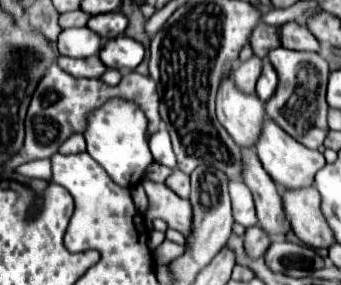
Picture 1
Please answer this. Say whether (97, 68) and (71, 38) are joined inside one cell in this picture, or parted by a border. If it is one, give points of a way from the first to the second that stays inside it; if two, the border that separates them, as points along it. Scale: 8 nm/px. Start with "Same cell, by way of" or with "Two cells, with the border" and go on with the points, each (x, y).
Two cells, with the border (61, 56), (68, 56), (80, 59), (86, 59), (86, 57), (99, 56)

